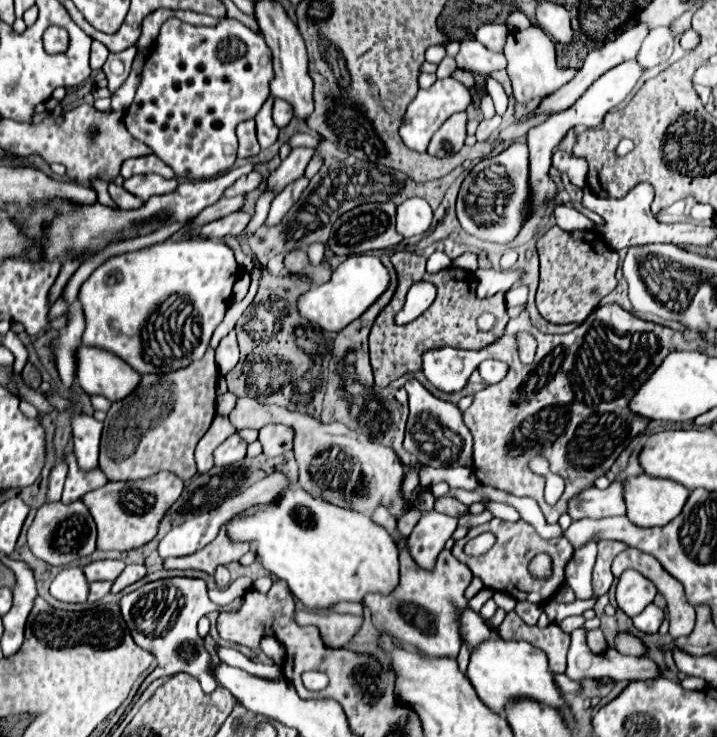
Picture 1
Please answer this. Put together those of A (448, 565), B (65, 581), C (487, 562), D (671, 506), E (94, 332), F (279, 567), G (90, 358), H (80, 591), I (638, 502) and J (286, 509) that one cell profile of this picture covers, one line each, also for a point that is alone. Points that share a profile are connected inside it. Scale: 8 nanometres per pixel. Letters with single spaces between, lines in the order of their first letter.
A
B H
C
D I
E
F J
G

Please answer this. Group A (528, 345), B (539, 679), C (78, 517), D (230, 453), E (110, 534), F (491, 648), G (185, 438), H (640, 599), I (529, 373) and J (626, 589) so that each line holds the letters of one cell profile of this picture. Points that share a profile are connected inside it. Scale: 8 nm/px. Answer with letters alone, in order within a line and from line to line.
A
B F
C
D
E
G
H J
I

